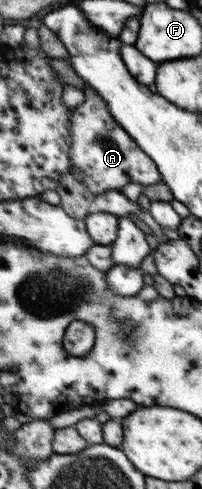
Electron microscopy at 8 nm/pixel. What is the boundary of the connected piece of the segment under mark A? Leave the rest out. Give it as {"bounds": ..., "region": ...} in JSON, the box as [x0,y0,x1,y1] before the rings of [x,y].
{"bounds":[72,89,162,196],"region":[[[85,89],[85,101],[73,108],[72,119],[72,167],[81,168],[78,176],[96,196],[117,189],[121,191],[130,183],[149,186],[162,183],[162,174],[156,164],[138,146],[123,126],[115,121],[107,109],[106,101],[95,91],[90,96]]]}

